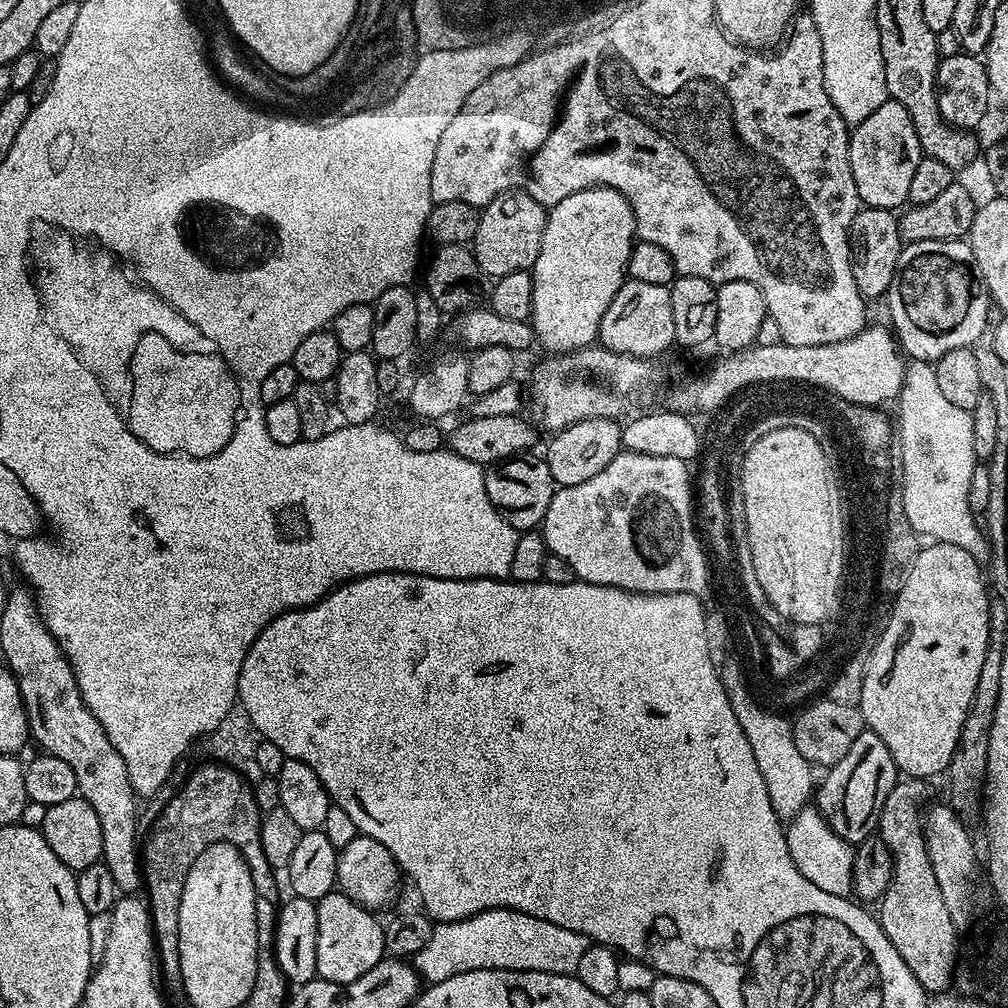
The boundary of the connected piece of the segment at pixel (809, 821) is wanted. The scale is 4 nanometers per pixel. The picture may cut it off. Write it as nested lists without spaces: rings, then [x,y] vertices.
[[[812,806],[801,808],[794,819],[787,821],[788,849],[790,858],[796,856],[794,866],[814,886],[826,890],[826,894],[852,896],[852,854],[853,845],[847,844],[841,836],[834,834],[834,830],[824,821],[824,816]]]

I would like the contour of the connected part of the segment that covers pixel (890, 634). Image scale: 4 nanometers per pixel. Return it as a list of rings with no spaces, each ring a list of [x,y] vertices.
[[[932,542],[929,545],[929,548],[928,545],[921,547],[914,566],[910,566],[909,573],[906,574],[905,584],[900,587],[900,592],[895,595],[895,599],[891,603],[891,611],[884,621],[883,631],[879,635],[879,640],[865,667],[862,698],[858,705],[860,713],[864,716],[867,731],[878,734],[878,738],[882,738],[882,742],[886,742],[886,750],[890,750],[897,769],[908,778],[929,778],[928,776],[936,776],[939,772],[940,775],[947,773],[948,763],[950,758],[954,758],[954,750],[958,746],[958,738],[962,734],[962,722],[966,722],[970,702],[974,702],[974,690],[978,690],[978,674],[982,674],[982,662],[986,662],[986,654],[992,638],[990,588],[986,583],[981,561],[971,556],[966,550],[962,550],[962,546],[939,542]]]

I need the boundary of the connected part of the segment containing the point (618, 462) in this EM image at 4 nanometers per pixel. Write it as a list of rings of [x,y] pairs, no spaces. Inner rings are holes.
[[[621,450],[599,474],[587,482],[578,482],[578,486],[569,488],[557,487],[555,494],[550,498],[550,506],[544,515],[542,535],[544,547],[551,555],[562,558],[570,566],[573,577],[577,580],[585,580],[588,584],[598,586],[614,586],[627,592],[645,592],[648,596],[654,594],[670,594],[671,592],[695,592],[703,593],[703,588],[710,584],[710,560],[706,555],[705,545],[696,537],[697,525],[694,523],[694,480],[688,477],[689,465],[678,458],[654,458],[654,454],[638,454]]]

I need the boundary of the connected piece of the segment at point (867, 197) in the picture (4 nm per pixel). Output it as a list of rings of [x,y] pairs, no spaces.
[[[889,99],[866,122],[855,125],[851,129],[848,138],[848,157],[850,158],[850,170],[854,174],[854,186],[858,186],[861,205],[870,208],[891,208],[900,210],[909,203],[910,181],[914,179],[914,170],[918,170],[922,153],[918,134],[914,130],[914,122],[910,122],[910,114],[902,110],[897,100]]]

